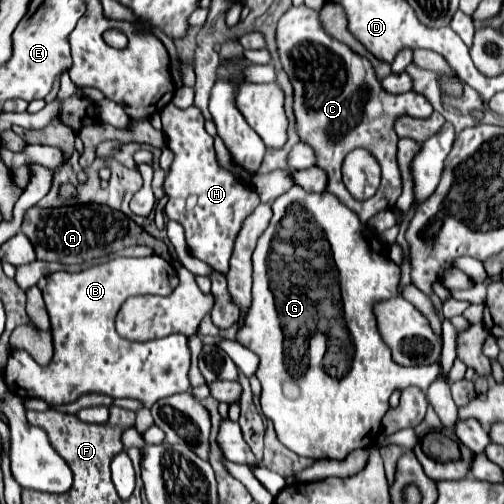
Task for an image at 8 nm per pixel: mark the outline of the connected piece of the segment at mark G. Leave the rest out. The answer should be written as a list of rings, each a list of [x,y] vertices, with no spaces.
[[[314,193],[314,195],[310,195],[310,203],[306,199],[304,205],[272,205],[272,213],[274,213],[272,221],[270,221],[268,229],[264,231],[264,235],[258,239],[258,245],[256,245],[254,255],[252,255],[252,263],[254,263],[252,305],[244,317],[244,325],[238,329],[236,341],[242,343],[244,347],[252,349],[260,357],[260,365],[256,371],[256,377],[260,379],[260,385],[262,385],[260,405],[262,405],[264,417],[272,421],[280,443],[286,445],[290,451],[298,453],[300,457],[346,459],[346,455],[352,453],[354,449],[370,447],[372,443],[376,443],[376,439],[380,435],[380,421],[388,411],[390,395],[396,389],[402,391],[402,389],[412,387],[412,385],[426,391],[428,385],[438,375],[438,365],[402,366],[392,361],[390,349],[386,347],[380,333],[376,331],[376,317],[372,313],[372,307],[374,307],[372,303],[398,295],[396,285],[400,283],[400,267],[392,259],[388,259],[384,243],[380,243],[380,239],[375,237],[373,231],[360,223],[360,219],[354,211],[350,211],[346,205],[342,205],[332,193]]]

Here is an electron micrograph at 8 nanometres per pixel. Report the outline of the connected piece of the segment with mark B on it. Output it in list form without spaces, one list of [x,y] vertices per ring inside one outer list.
[[[158,255],[149,257],[116,257],[112,261],[92,265],[78,273],[58,271],[38,281],[38,289],[42,291],[42,297],[46,301],[46,309],[52,323],[52,335],[54,335],[54,357],[52,361],[42,367],[38,365],[28,353],[24,351],[12,351],[6,365],[6,385],[8,389],[18,395],[20,399],[38,397],[52,405],[72,403],[84,393],[104,393],[108,397],[126,397],[126,399],[138,399],[144,407],[152,407],[158,399],[164,399],[168,395],[190,391],[188,383],[188,367],[190,367],[190,351],[186,345],[186,336],[175,333],[158,341],[144,341],[134,343],[116,333],[114,321],[120,305],[132,297],[132,295],[159,295],[168,296],[179,284],[177,272],[166,259]]]

